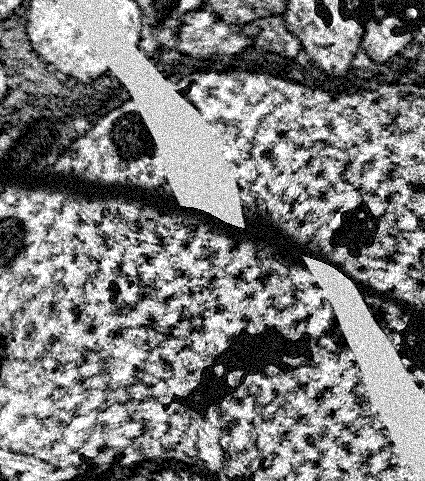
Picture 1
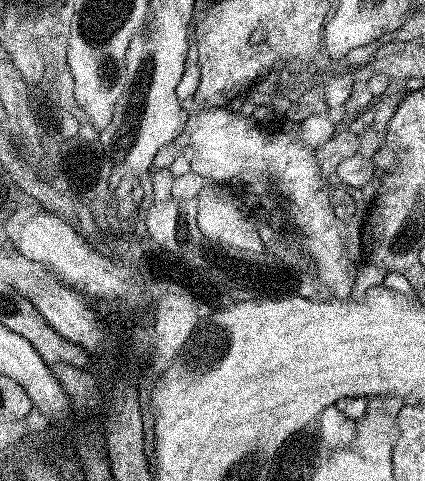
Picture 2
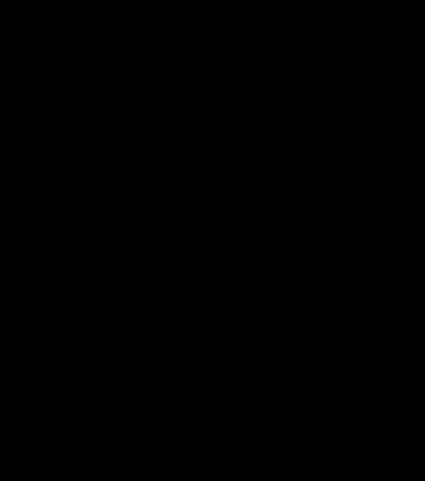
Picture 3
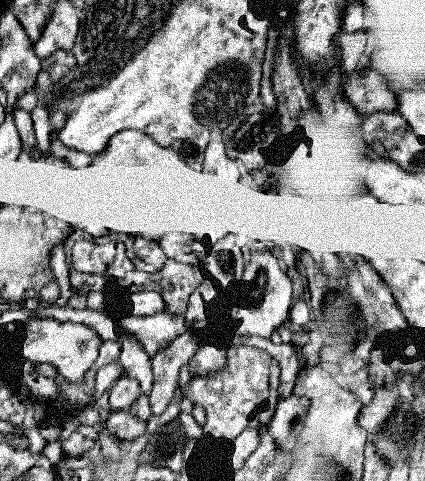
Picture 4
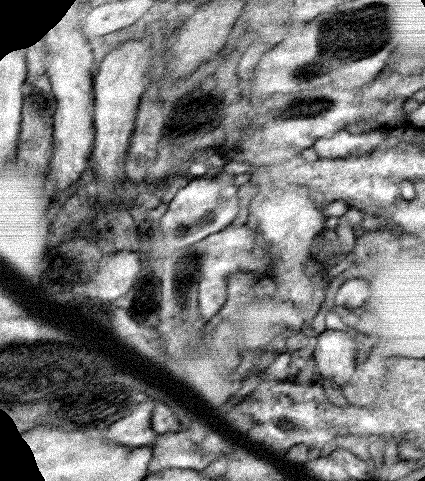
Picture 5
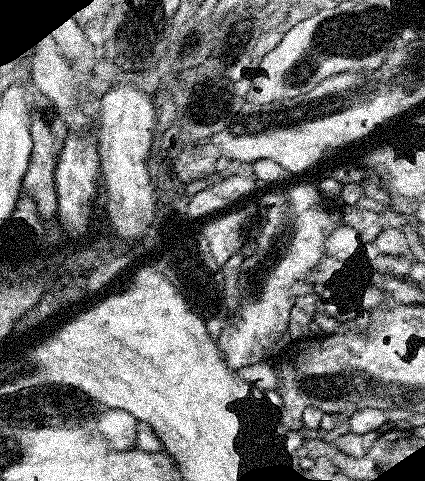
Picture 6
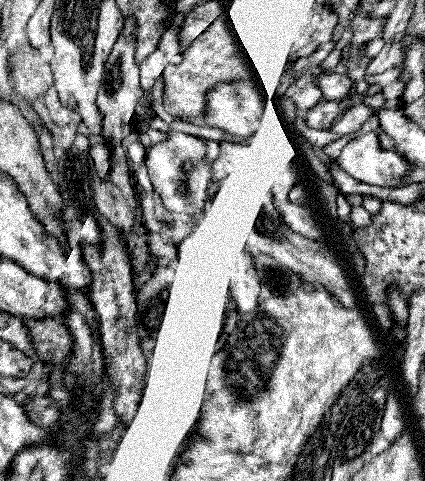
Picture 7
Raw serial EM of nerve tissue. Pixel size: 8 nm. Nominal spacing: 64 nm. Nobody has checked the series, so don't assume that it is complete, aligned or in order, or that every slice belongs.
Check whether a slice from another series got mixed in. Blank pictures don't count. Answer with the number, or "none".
1

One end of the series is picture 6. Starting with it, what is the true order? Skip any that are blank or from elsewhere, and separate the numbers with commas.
6, 2, 5, 7, 4

